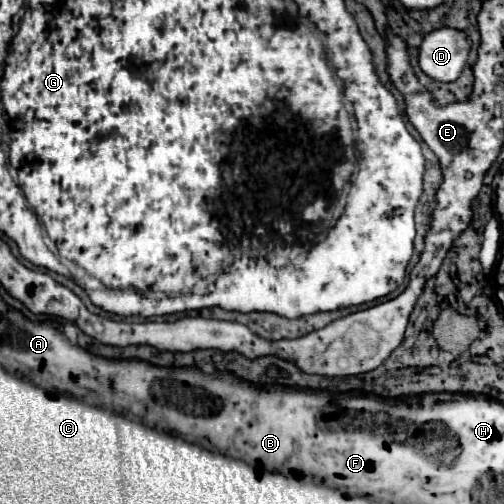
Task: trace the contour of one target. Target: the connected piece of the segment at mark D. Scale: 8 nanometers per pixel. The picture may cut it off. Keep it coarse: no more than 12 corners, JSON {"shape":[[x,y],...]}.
{"shape":[[437,28],[419,44],[419,66],[437,82],[459,78],[471,42]]}

